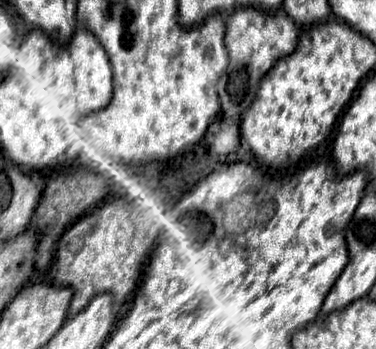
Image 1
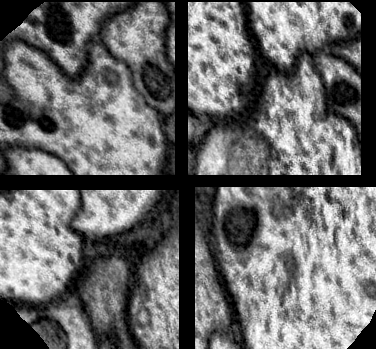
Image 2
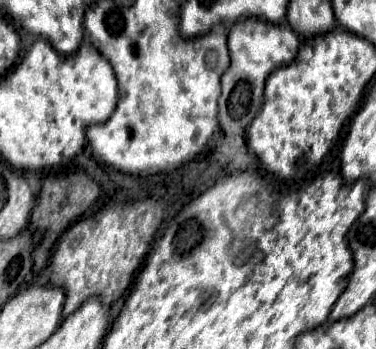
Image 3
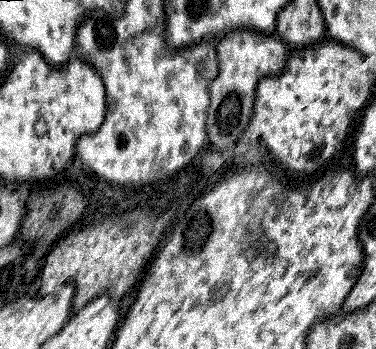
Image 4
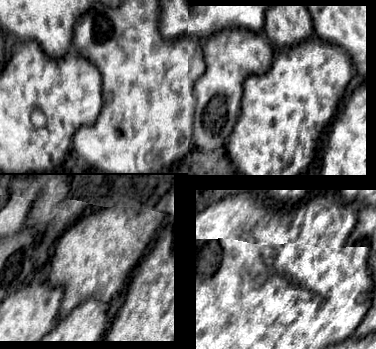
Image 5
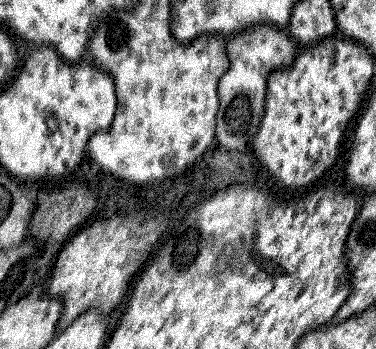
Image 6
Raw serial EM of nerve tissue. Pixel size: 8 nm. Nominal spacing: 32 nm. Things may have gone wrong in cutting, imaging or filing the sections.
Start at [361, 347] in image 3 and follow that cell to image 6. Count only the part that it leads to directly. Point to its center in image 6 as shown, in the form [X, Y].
[361, 344]

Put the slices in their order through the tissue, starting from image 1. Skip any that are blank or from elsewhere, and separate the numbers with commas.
1, 2, 3, 4, 5, 6

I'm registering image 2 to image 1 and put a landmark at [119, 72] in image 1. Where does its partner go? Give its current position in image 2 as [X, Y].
[60, 151]

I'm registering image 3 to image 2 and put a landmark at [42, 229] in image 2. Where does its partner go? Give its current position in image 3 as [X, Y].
[62, 108]

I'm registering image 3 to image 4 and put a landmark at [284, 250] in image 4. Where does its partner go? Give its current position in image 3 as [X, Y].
[273, 259]

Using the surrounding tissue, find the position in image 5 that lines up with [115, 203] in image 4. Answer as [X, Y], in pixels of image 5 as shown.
[98, 185]

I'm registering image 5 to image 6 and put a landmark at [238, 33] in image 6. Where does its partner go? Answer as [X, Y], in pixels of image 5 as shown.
[214, 38]

